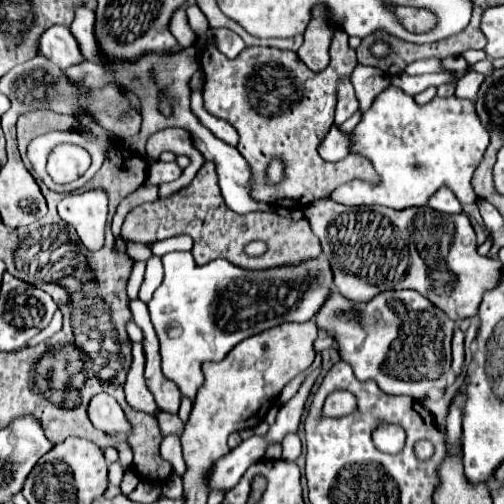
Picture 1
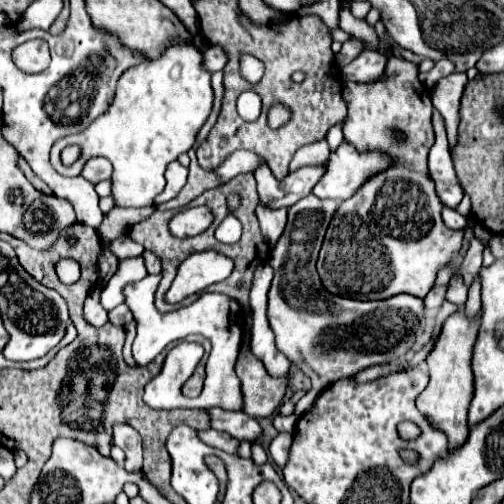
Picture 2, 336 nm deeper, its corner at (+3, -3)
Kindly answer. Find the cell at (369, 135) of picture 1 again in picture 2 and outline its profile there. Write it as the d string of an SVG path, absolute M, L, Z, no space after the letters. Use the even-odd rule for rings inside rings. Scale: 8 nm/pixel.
M342 142L338 146L336 152L330 154L330 160L328 160L328 172L324 174L324 178L314 186L314 194L318 198L332 198L336 202L342 202L342 200L348 200L350 196L354 196L362 184L366 184L372 176L378 176L382 174L384 170L392 168L394 166L394 158L384 152L384 150L372 150L372 152L358 152L350 142Z

